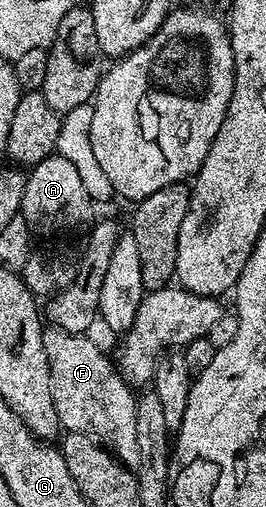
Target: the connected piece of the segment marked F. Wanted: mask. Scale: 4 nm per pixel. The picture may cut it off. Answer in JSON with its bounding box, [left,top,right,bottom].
[43,326,137,467]

